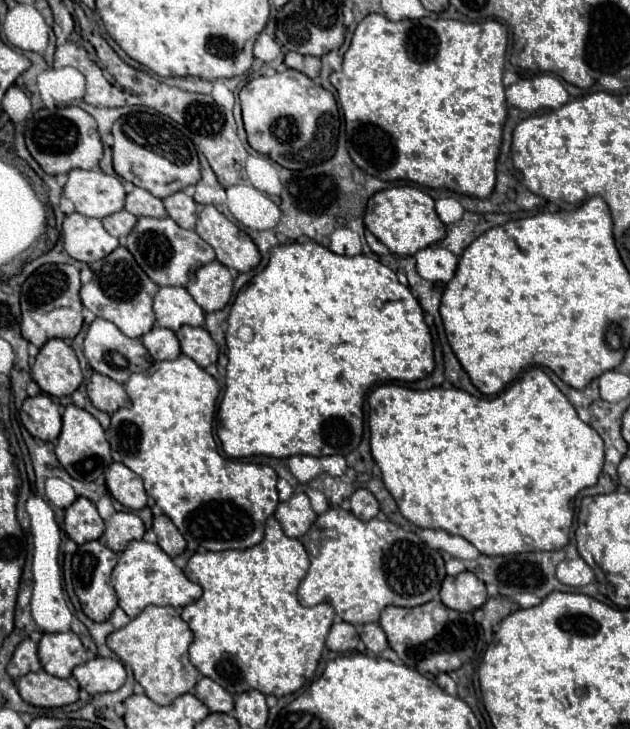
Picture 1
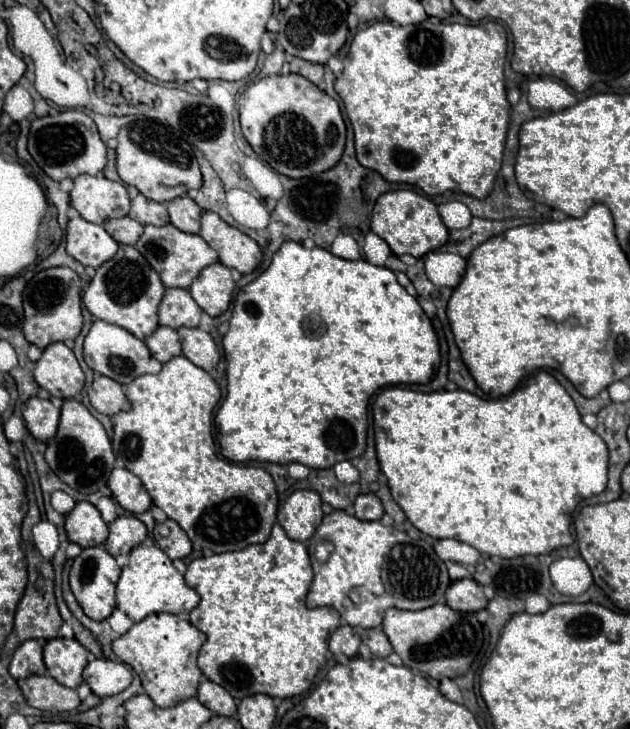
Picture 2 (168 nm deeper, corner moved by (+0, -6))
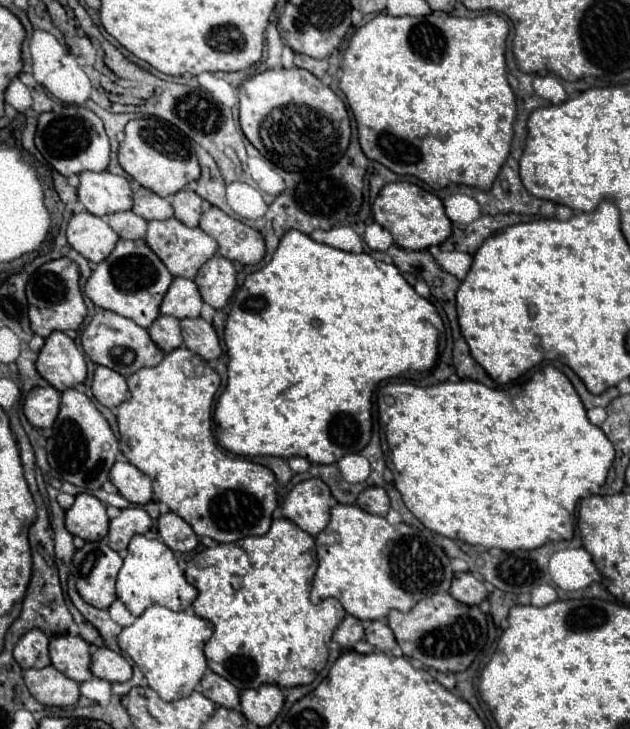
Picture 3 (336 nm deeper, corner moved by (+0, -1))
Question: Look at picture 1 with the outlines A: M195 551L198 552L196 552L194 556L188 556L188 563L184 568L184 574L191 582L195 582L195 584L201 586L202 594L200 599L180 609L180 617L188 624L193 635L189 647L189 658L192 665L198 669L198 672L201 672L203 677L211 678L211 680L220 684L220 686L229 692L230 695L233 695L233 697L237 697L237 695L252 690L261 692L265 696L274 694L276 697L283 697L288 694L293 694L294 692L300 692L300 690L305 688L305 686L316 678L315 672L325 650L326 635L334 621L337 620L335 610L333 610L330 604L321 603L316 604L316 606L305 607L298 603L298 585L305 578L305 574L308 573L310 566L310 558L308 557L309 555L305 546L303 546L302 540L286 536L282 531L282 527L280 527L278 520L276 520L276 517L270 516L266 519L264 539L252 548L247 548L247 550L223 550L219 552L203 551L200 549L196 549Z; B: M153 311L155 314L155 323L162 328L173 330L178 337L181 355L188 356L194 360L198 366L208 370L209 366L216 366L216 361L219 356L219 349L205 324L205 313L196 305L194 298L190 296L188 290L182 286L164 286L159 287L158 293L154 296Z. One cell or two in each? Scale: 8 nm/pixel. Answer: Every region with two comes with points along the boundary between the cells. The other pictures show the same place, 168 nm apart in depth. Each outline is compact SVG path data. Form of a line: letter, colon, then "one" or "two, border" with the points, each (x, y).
A: one
B: two, border (202, 327), (185, 324), (175, 332)

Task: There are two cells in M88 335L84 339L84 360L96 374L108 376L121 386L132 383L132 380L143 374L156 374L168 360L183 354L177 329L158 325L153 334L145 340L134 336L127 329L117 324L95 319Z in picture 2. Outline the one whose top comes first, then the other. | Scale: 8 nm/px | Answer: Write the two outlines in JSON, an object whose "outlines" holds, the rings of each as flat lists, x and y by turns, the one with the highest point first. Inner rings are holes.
{"outlines":[[[95,319,88,335,84,339,84,360,87,366,96,374,108,376,121,386,132,383,132,380,143,374,156,374,162,368,161,362,152,356,144,340,134,336,127,329,117,324]],[[158,325,154,333,147,336,144,342,152,356,155,356,162,365,175,356,183,354,177,329,170,328,170,326]]]}

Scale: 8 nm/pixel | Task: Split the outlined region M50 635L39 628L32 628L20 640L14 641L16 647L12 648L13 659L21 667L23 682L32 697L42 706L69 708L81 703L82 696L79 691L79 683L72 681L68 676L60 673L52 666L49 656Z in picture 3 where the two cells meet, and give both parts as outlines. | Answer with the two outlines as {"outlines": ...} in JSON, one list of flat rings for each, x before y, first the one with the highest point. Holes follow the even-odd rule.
{"outlines":[[[32,628,20,640,14,641,16,647,12,648,13,659,21,667,26,669,42,669,51,665,49,656,50,635,39,628]],[[51,665,22,671,23,682,32,697,42,706,69,708,81,703,79,683]]]}

